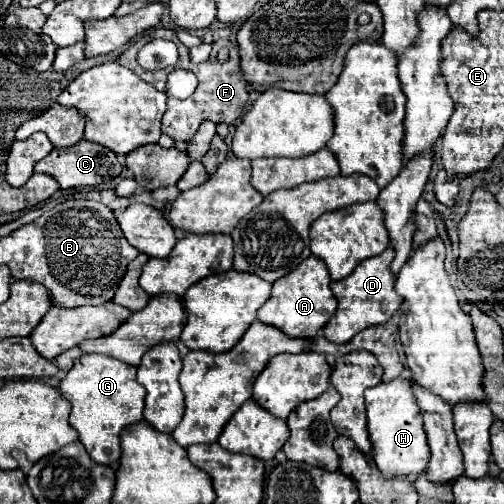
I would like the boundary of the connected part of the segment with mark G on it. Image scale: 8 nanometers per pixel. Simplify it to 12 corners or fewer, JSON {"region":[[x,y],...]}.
{"region":[[82,354],[60,382],[90,458],[116,468],[140,422],[136,368]]}

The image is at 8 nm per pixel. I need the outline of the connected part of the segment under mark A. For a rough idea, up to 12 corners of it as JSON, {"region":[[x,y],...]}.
{"region":[[308,256],[272,284],[258,320],[312,340],[336,312],[326,264]]}

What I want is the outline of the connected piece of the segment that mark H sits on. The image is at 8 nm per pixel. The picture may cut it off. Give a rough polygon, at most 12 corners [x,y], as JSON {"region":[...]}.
{"region":[[408,378],[366,390],[372,452],[384,476],[430,460]]}

